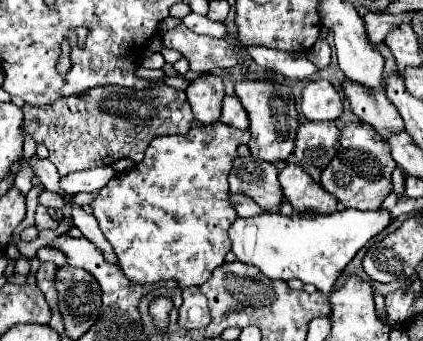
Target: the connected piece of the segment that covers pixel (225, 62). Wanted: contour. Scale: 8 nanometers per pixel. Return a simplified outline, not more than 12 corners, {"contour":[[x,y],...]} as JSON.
{"contour":[[179,24],[163,34],[197,74],[241,64],[229,40]]}

